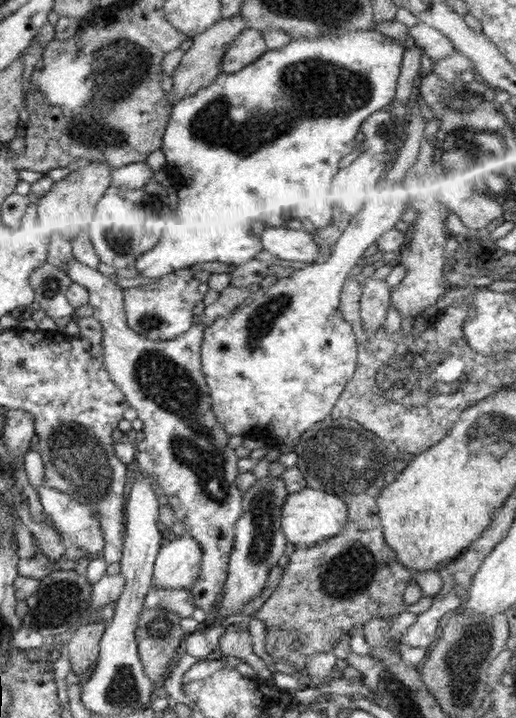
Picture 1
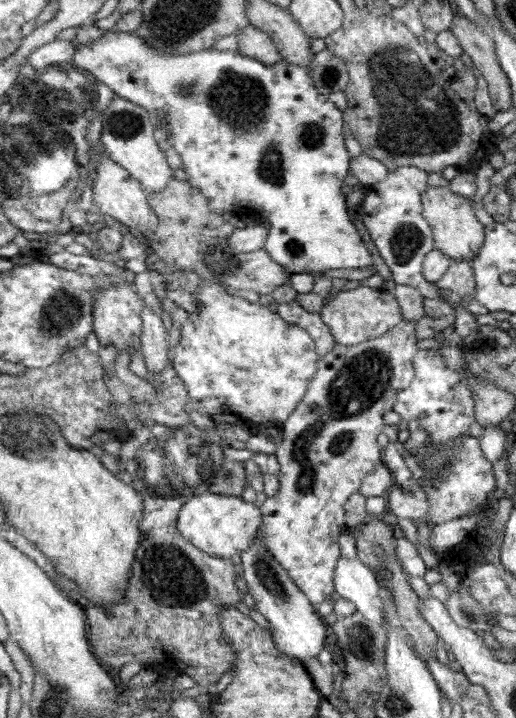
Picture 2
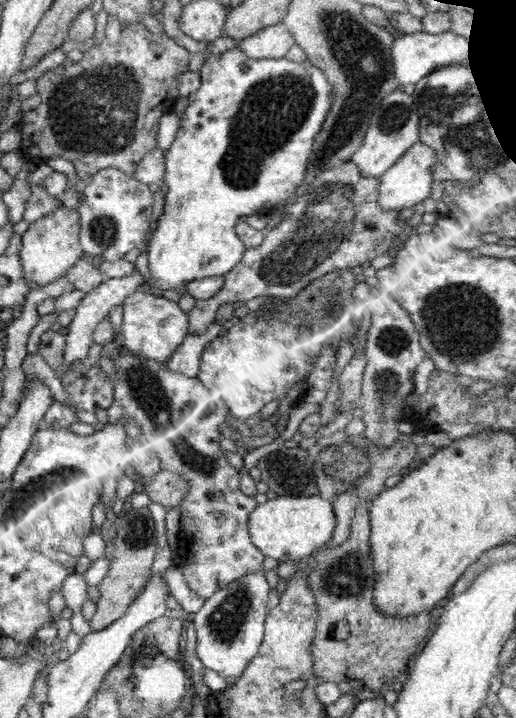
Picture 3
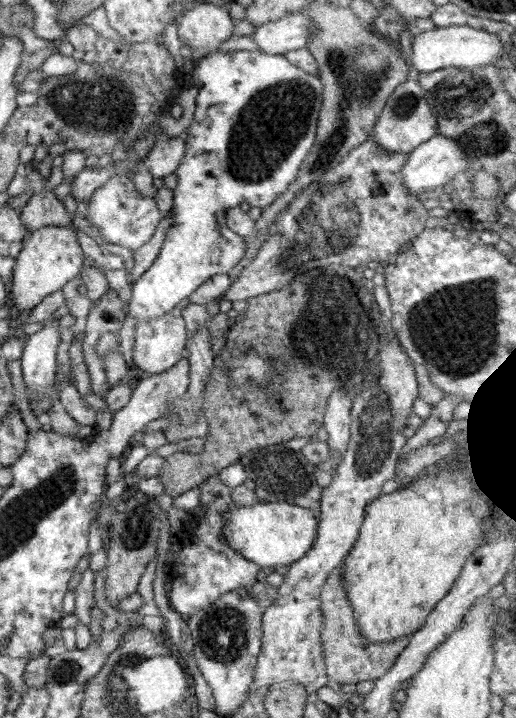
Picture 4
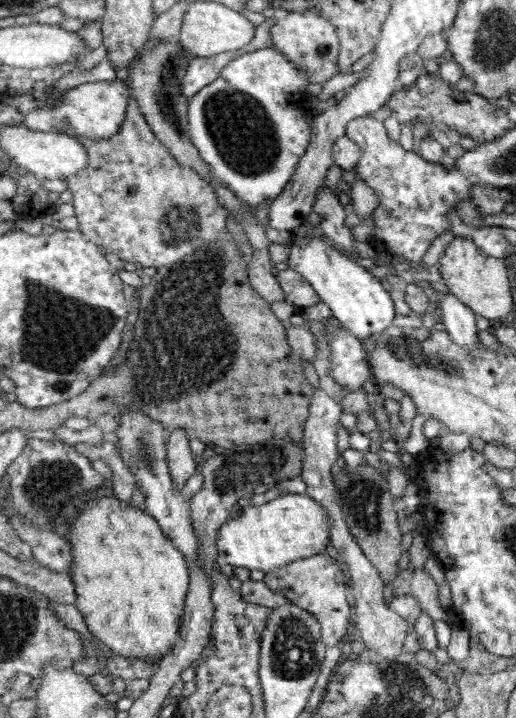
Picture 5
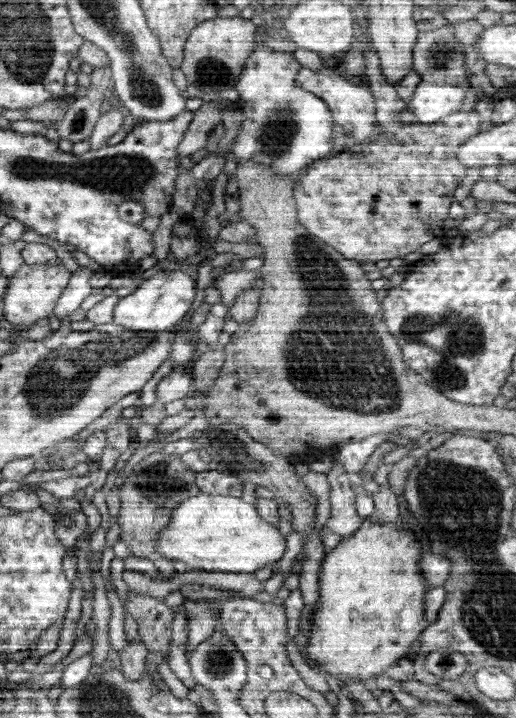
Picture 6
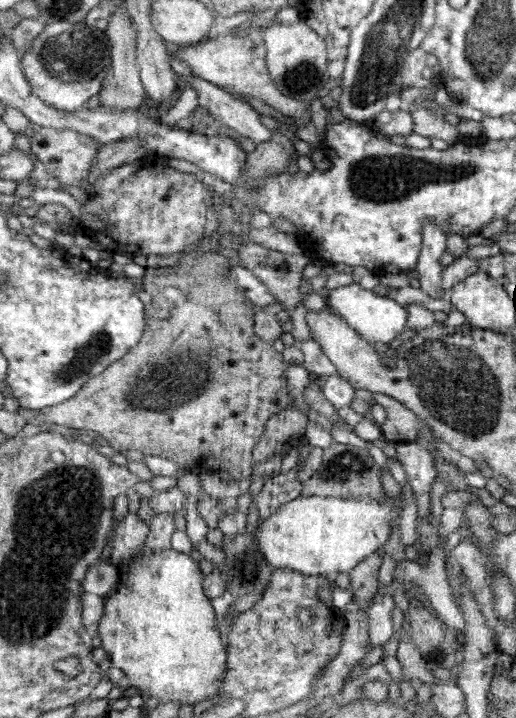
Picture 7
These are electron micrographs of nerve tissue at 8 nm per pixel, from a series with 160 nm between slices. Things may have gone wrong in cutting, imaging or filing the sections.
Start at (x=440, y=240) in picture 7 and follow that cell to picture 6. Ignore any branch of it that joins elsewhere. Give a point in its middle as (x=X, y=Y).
(x=79, y=289)

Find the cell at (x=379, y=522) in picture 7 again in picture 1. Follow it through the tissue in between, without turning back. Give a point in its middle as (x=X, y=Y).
(x=310, y=516)

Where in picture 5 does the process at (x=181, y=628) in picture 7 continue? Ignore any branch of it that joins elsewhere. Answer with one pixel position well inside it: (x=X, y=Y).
(x=130, y=583)

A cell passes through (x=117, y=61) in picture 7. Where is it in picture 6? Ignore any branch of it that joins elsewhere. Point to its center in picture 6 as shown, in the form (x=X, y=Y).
(x=391, y=26)

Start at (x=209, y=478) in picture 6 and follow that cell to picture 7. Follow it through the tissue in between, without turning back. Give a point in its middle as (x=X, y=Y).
(x=276, y=492)

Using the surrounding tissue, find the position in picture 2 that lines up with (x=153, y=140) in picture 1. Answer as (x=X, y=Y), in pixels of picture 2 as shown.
(x=357, y=139)

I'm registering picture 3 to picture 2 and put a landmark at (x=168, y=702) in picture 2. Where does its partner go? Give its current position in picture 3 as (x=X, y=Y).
(x=350, y=700)

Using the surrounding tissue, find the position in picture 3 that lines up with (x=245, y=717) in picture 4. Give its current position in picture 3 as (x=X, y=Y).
(x=248, y=715)

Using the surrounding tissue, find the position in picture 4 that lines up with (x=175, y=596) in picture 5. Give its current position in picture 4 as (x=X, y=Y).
(x=340, y=596)

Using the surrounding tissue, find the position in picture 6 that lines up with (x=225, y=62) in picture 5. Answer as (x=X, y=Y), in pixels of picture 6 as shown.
(x=290, y=62)

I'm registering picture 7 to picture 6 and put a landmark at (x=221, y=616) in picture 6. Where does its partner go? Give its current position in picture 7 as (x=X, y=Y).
(x=294, y=616)

